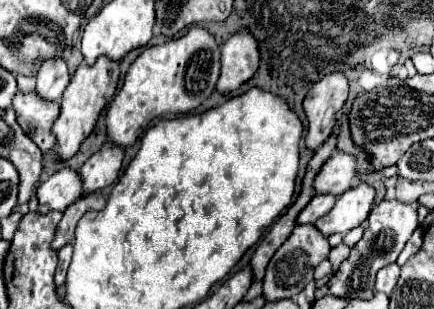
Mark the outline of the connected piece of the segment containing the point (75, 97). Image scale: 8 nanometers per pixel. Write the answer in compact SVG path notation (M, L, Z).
M100 58L94 66L82 64L76 70L68 88L62 94L60 116L52 126L52 134L56 136L56 158L58 160L70 160L80 150L80 144L86 140L86 136L94 130L100 112L114 98L118 74L120 74L120 64L112 62L108 58Z

